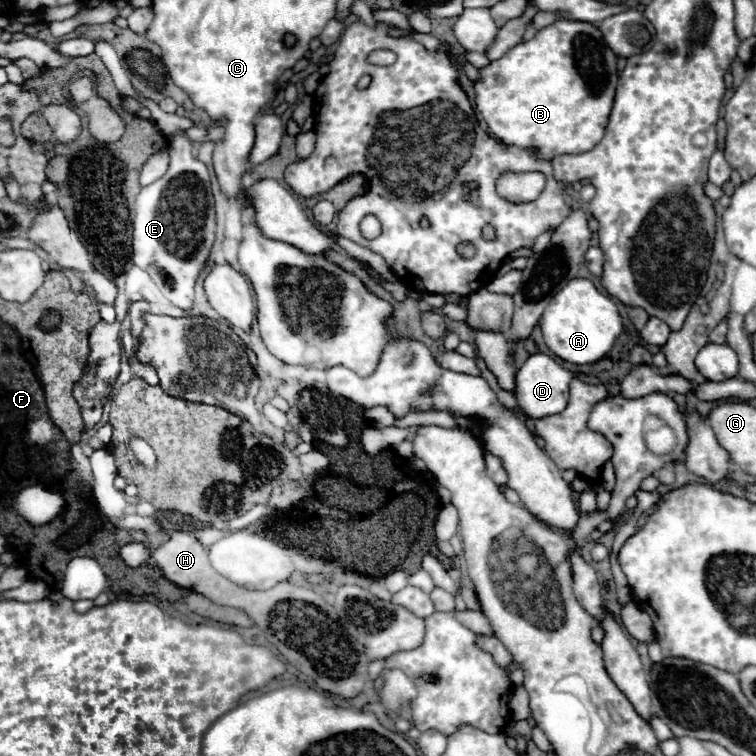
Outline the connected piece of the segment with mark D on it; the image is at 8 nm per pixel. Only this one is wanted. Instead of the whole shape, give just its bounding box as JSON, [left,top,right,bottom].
[516,354,572,418]

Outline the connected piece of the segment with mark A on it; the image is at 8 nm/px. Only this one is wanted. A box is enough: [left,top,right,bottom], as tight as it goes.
[540,278,624,364]

